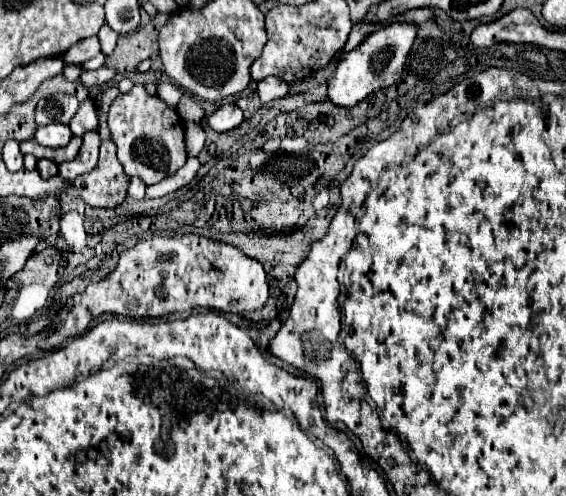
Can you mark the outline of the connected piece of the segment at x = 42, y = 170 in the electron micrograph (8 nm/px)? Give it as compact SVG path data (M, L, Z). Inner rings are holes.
M40 160L40 162L36 164L36 170L38 170L38 174L40 174L42 180L48 180L48 178L52 178L52 176L58 174L58 166L52 164L50 160Z

